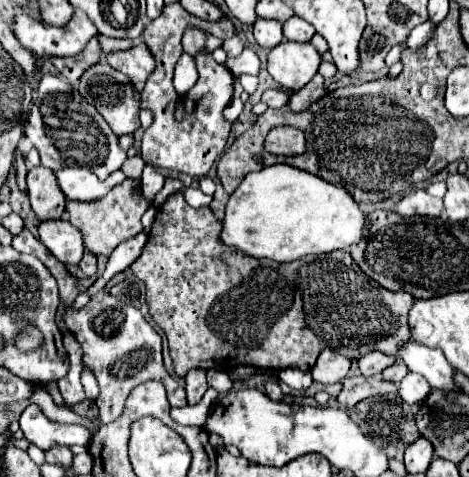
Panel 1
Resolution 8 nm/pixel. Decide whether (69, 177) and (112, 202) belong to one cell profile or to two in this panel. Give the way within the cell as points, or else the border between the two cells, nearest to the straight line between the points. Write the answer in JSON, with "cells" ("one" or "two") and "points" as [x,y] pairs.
{"cells":"two","points":[[68,200],[82,202],[96,201],[98,198],[103,198],[114,186],[117,186],[118,184],[124,182],[124,180],[126,180],[127,177]]}

